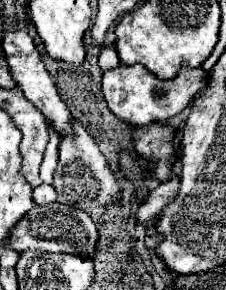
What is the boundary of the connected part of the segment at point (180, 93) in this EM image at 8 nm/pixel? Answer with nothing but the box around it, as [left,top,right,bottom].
[102,65,210,127]

